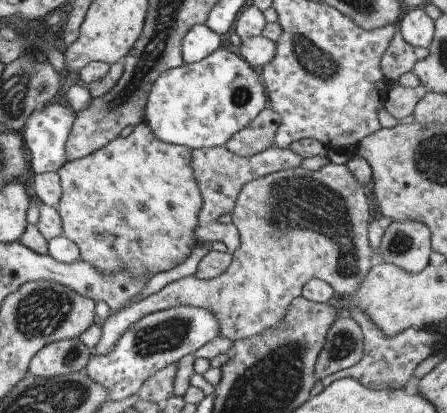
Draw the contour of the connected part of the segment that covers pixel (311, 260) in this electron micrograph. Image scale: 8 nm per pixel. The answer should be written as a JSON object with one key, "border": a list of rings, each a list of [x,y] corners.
{"border":[[[331,162],[315,171],[296,167],[247,182],[239,190],[230,213],[231,223],[238,231],[239,245],[231,254],[228,268],[213,279],[189,275],[170,282],[143,300],[110,314],[101,326],[101,337],[91,349],[91,354],[107,354],[116,339],[133,322],[147,314],[172,307],[190,305],[210,311],[217,320],[217,336],[237,341],[261,333],[264,329],[279,327],[287,306],[293,298],[301,296],[302,285],[310,278],[324,280],[334,293],[344,297],[352,294],[375,261],[367,239],[368,203],[363,189],[348,167]]]}

